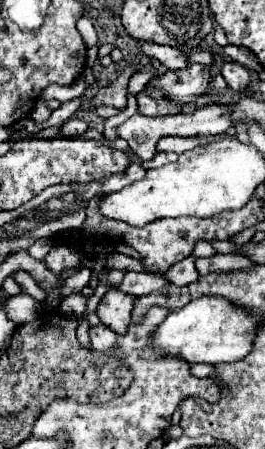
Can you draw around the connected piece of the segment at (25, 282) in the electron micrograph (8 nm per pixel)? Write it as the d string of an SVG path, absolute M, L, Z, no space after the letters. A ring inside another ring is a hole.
M18 271L18 273L16 273L16 283L20 285L22 293L28 293L28 295L34 297L36 301L44 301L44 299L46 299L44 289L40 289L38 283L36 283L36 281L26 273L26 271Z

